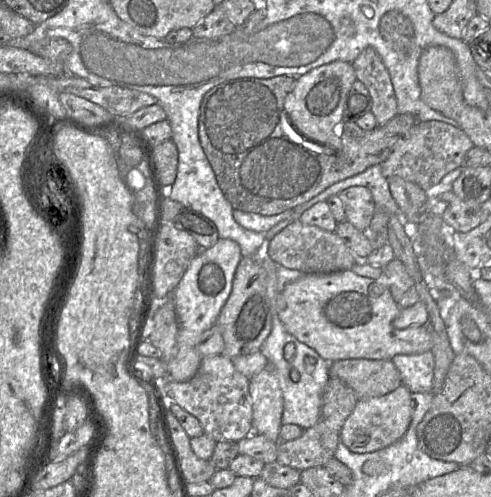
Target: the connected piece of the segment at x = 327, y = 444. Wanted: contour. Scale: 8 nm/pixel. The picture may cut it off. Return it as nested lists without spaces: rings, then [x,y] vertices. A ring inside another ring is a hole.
[[[329,377],[322,395],[321,414],[317,423],[305,429],[303,434],[291,441],[279,441],[276,461],[299,471],[323,466],[334,458],[334,453],[340,441],[340,431],[343,423],[353,411],[358,398],[354,391],[339,378]]]

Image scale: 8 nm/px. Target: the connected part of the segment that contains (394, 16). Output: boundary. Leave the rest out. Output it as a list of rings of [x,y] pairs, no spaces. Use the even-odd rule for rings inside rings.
[[[398,11],[383,15],[379,24],[380,34],[400,58],[407,58],[414,47],[414,27],[411,20]]]

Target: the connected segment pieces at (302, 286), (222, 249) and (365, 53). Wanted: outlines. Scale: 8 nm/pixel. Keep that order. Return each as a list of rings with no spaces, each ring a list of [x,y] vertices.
[[[344,270],[325,275],[306,275],[288,284],[276,298],[276,310],[285,330],[301,343],[315,350],[329,364],[347,359],[391,360],[395,355],[413,355],[430,351],[432,338],[424,326],[405,329],[393,327],[393,320],[402,308],[394,301],[388,288],[377,280]]]
[[[219,238],[214,246],[202,249],[191,261],[173,291],[178,330],[176,335],[177,353],[167,363],[167,372],[171,380],[186,382],[197,373],[201,357],[196,350],[196,344],[201,334],[216,324],[231,293],[235,272],[242,257],[240,246],[235,241]]]
[[[372,47],[365,48],[351,64],[357,79],[370,94],[371,111],[377,125],[385,125],[398,114],[397,100],[387,68]]]

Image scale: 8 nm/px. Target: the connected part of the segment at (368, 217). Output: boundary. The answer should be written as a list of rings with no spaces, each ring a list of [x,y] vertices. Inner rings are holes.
[[[363,186],[349,187],[340,192],[346,220],[361,232],[366,232],[375,213],[371,192]]]

